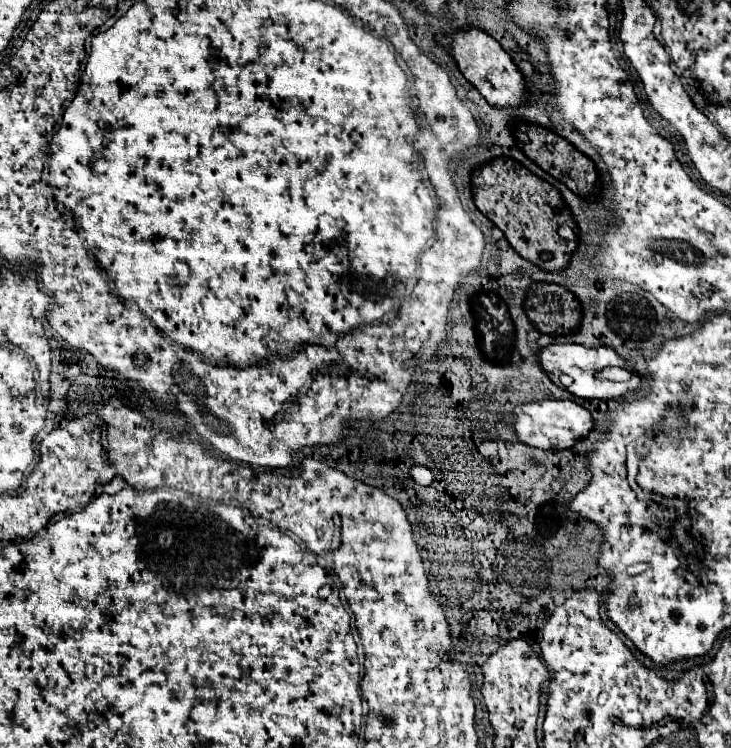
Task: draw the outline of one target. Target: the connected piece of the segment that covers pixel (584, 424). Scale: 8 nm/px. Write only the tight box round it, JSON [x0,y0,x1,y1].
[512,399,592,449]

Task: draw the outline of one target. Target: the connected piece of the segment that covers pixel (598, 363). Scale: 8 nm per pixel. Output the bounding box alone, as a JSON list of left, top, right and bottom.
[536,343,640,399]

